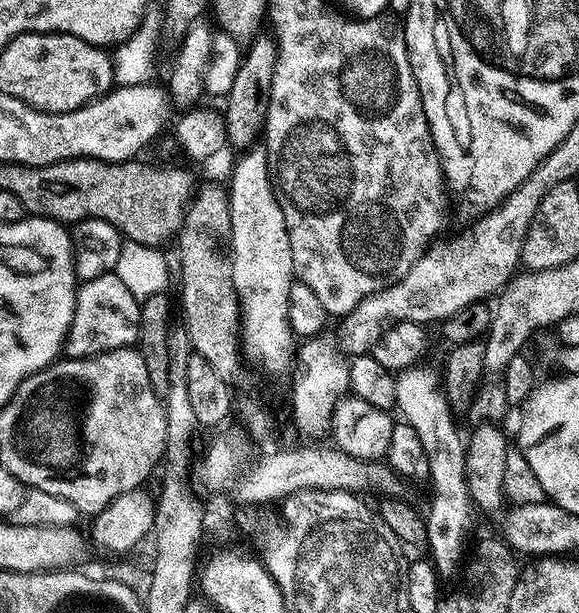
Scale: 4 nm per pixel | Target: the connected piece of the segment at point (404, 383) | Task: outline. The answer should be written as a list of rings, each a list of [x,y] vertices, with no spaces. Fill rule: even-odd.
[[[414,365],[398,372],[397,401],[395,407],[400,411],[402,422],[410,425],[421,437],[421,445],[425,445],[425,457],[429,461],[429,483],[435,486],[435,497],[431,501],[431,512],[425,515],[428,529],[429,558],[440,576],[447,577],[455,570],[460,570],[468,550],[467,538],[471,535],[471,511],[473,504],[467,491],[465,475],[465,457],[467,448],[464,436],[459,436],[455,428],[456,416],[452,414],[450,405],[443,392],[441,375],[431,367]]]

